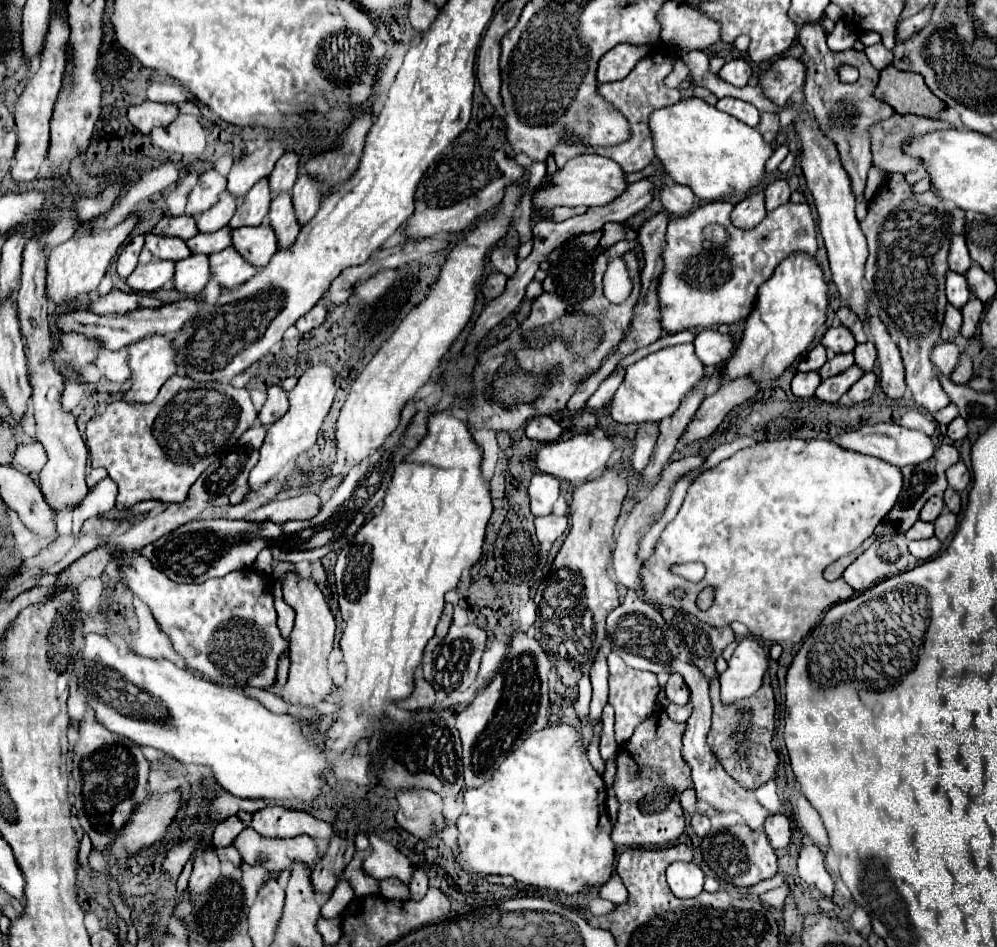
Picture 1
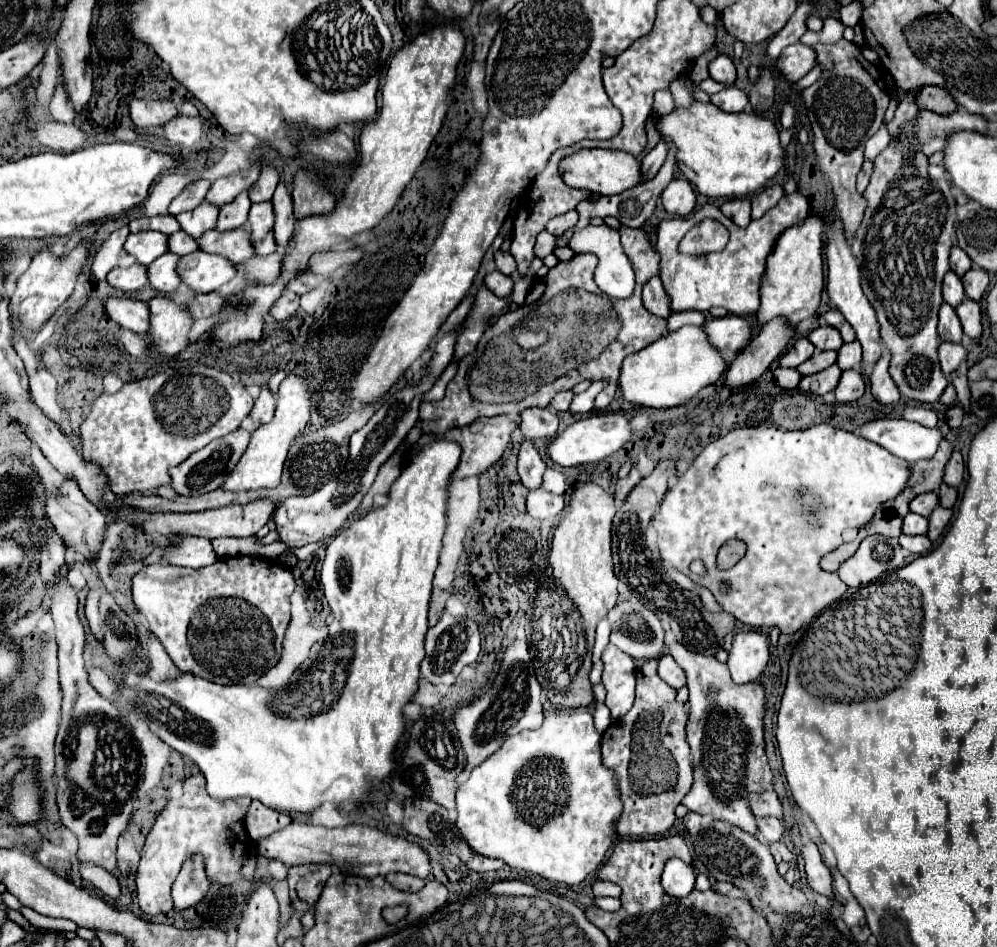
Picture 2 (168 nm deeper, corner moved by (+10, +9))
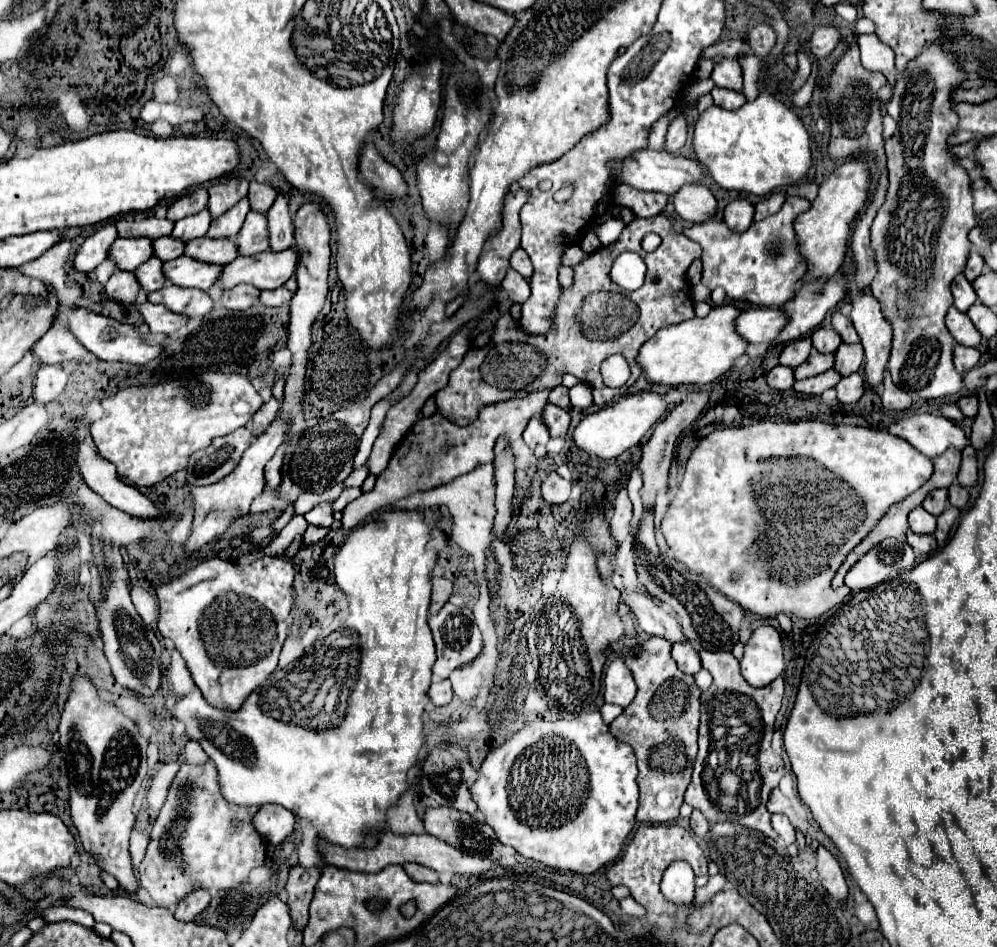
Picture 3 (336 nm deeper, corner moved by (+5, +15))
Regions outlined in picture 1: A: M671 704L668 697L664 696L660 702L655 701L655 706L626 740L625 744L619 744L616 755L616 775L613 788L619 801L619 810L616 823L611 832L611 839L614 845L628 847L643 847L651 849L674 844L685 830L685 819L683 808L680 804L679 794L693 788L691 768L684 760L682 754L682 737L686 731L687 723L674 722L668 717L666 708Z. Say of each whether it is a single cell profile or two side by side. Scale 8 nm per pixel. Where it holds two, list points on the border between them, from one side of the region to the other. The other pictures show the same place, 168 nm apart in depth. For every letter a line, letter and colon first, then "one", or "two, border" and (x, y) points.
A: one

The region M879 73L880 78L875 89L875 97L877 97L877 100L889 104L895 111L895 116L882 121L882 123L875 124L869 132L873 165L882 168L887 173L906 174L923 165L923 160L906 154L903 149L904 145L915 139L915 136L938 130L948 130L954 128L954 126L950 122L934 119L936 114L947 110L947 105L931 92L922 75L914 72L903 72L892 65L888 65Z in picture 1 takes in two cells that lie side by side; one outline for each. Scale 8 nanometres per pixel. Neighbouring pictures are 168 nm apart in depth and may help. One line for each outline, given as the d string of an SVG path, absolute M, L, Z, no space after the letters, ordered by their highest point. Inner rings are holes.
M888 65L879 73L875 97L889 104L895 113L934 119L936 114L947 110L944 101L926 86L922 75L903 72L892 65Z
M895 113L882 123L875 124L869 134L871 136L871 149L873 154L873 165L885 170L887 173L902 173L915 171L916 168L923 165L923 160L918 157L910 156L904 152L904 145L915 139L915 136L929 134L938 130L948 130L954 128L950 122L932 119L917 115L901 115Z

